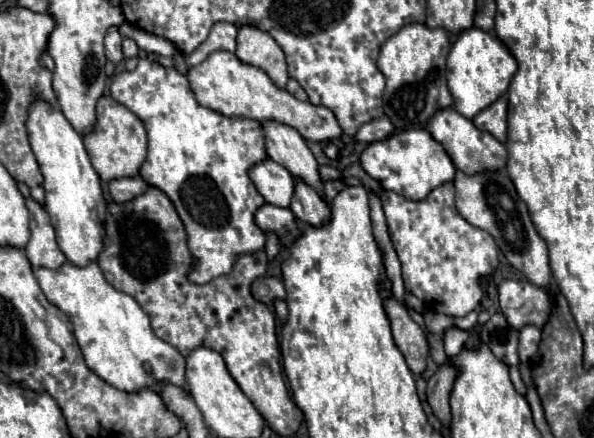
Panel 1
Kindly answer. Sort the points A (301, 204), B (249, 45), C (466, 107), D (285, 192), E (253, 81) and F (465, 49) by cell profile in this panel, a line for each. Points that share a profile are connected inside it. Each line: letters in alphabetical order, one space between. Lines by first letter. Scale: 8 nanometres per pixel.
A
B
C F
D
E

